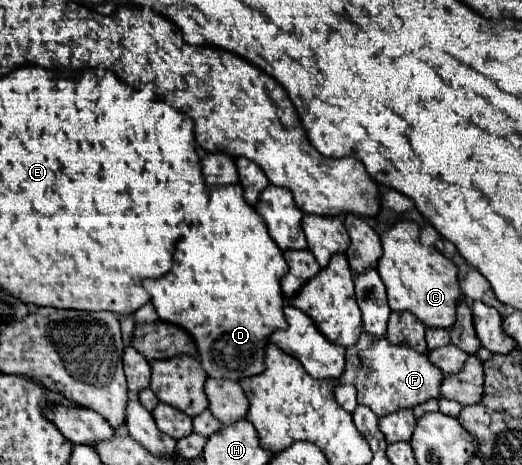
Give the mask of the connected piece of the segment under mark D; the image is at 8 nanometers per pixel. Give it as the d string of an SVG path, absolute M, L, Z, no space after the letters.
M229 184L209 190L209 206L201 214L201 232L193 238L181 238L173 254L171 270L157 280L143 280L143 288L151 296L151 304L163 322L181 326L193 336L199 350L199 360L209 378L241 380L257 376L265 370L267 338L275 330L285 330L283 316L285 298L281 292L281 278L287 272L283 252L269 236L265 222L257 216L257 210L245 202L241 184Z

